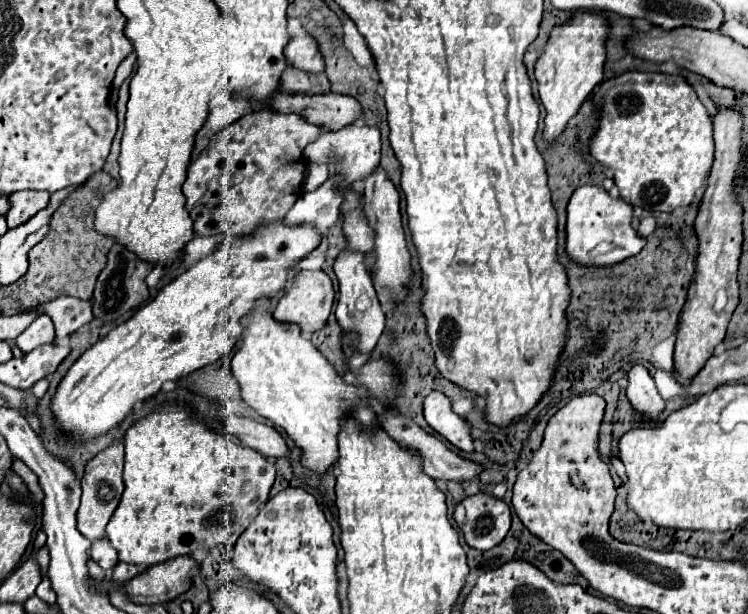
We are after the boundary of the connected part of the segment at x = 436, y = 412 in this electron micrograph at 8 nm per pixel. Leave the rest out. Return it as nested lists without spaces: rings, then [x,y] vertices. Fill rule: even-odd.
[[[431,392],[425,398],[423,414],[425,414],[427,424],[437,434],[441,434],[445,440],[449,440],[455,448],[459,448],[463,452],[471,452],[473,450],[471,428],[461,416],[457,416],[451,410],[451,402],[449,402],[449,398],[445,394]]]

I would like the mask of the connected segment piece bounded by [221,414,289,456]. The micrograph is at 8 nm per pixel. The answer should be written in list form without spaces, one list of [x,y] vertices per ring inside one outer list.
[[[225,414],[221,422],[223,422],[223,430],[227,436],[233,436],[233,438],[237,436],[241,444],[255,448],[263,456],[287,456],[289,454],[285,438],[267,424],[261,424],[257,420],[237,416],[237,414]]]

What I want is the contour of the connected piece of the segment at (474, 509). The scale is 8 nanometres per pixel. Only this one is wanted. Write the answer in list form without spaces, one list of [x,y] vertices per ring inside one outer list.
[[[475,494],[457,504],[453,520],[471,548],[489,550],[501,544],[507,536],[511,528],[511,510],[499,498]]]

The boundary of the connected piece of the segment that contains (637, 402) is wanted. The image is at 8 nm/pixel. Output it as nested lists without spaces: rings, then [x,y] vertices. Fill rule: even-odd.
[[[635,364],[627,378],[629,378],[627,398],[633,410],[643,418],[651,418],[651,420],[659,418],[659,414],[665,410],[665,400],[659,396],[647,368],[641,364]]]

